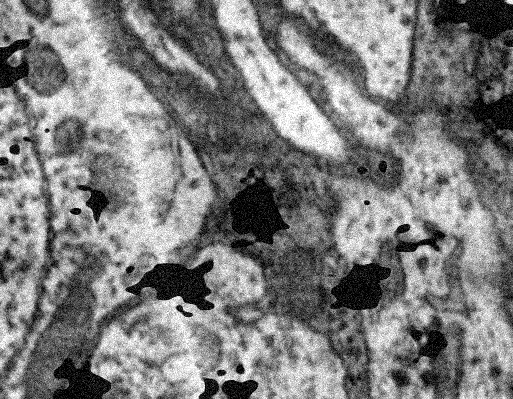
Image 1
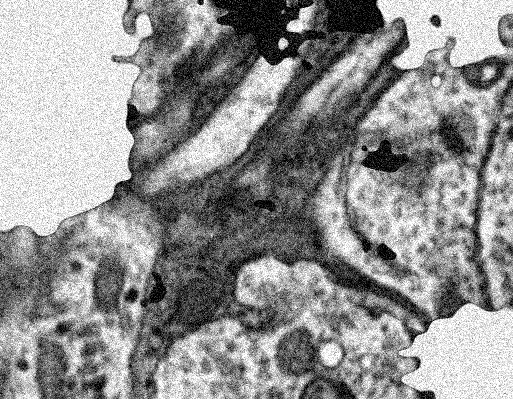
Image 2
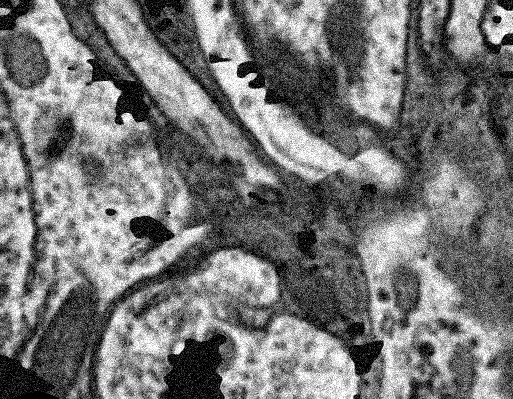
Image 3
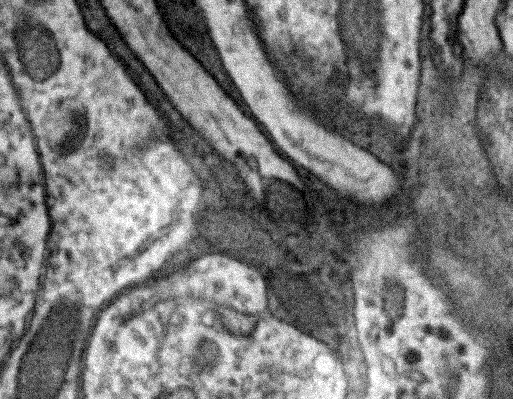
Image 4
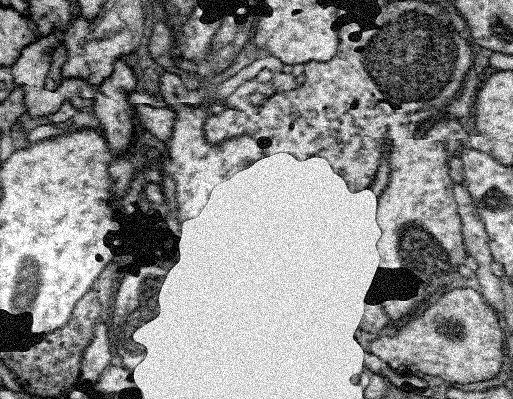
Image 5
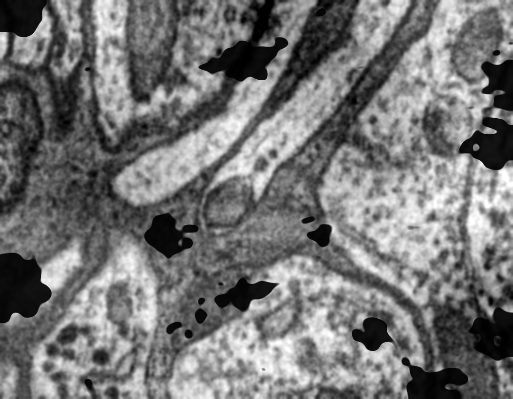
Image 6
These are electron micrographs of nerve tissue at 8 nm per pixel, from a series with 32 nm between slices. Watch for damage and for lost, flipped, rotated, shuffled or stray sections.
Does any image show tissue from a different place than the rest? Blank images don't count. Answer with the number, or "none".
5

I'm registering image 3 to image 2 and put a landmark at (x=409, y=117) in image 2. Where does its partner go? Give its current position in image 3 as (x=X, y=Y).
(x=102, y=119)

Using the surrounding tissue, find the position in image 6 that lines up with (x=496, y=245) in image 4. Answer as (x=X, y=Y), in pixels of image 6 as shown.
(x=16, y=245)

